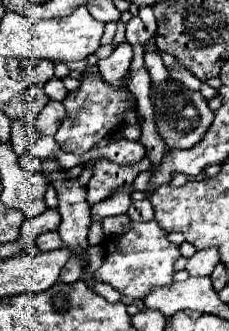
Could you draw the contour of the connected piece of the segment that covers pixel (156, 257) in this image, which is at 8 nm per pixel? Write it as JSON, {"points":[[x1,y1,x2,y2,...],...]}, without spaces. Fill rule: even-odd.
{"points":[[156,220,130,222,130,228,124,234,110,238,110,248,106,248,104,264,94,272,94,278,108,282,128,298,144,298,156,288,174,284,174,262,178,258,180,248,168,240,168,232,162,230]]}

